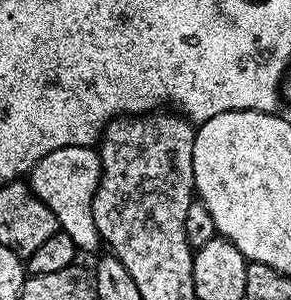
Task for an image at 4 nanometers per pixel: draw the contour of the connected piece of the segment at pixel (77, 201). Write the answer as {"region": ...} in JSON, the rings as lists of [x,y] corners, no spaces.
{"region":[[[68,147],[47,153],[43,161],[34,165],[27,176],[29,188],[55,213],[57,226],[66,231],[71,241],[80,244],[81,223],[88,224],[93,214],[93,193],[99,189],[101,180],[101,153],[93,147]]]}

